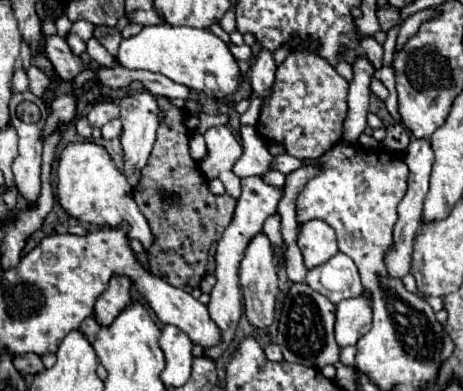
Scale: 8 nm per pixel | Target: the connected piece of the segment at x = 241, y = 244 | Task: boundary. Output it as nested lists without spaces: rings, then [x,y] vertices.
[[[251,176],[251,178],[243,178],[241,180],[241,198],[237,200],[235,206],[235,214],[233,220],[229,222],[227,230],[223,232],[223,238],[217,242],[217,252],[215,252],[215,286],[211,290],[211,302],[209,302],[209,314],[211,320],[221,328],[223,332],[223,344],[205,350],[205,356],[209,356],[211,360],[217,360],[223,350],[227,348],[227,344],[233,340],[237,322],[241,318],[241,288],[239,288],[239,264],[243,260],[245,248],[251,242],[251,238],[255,238],[255,234],[261,234],[263,230],[263,222],[267,220],[267,216],[277,212],[277,204],[279,198],[283,196],[283,186],[273,186],[267,184],[261,176]]]

